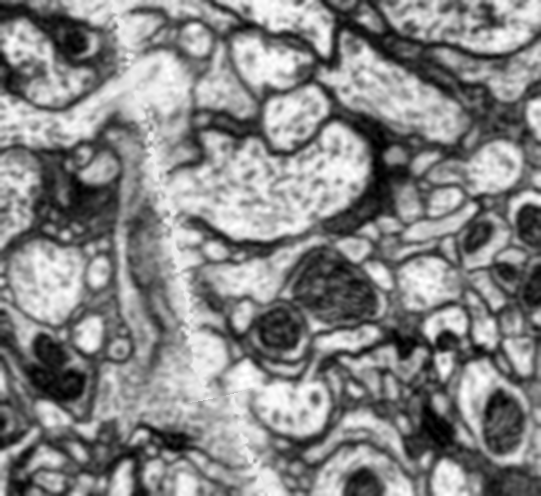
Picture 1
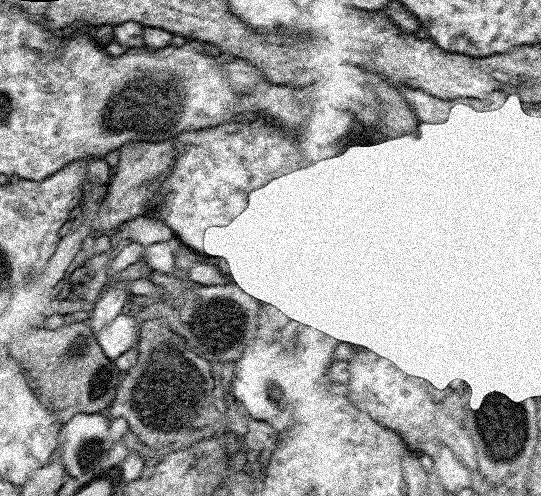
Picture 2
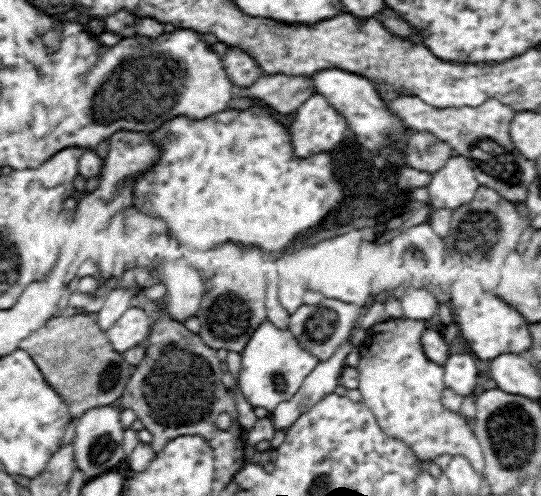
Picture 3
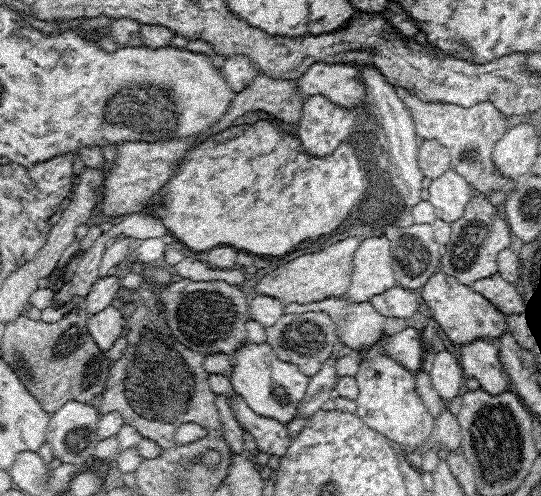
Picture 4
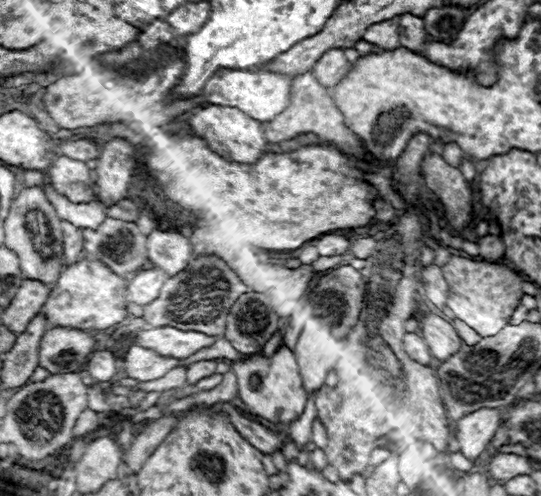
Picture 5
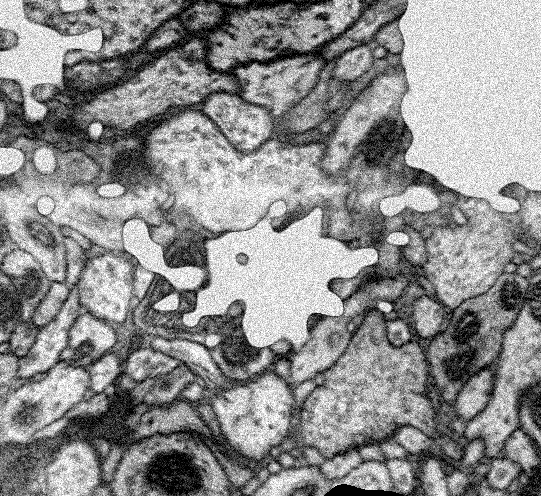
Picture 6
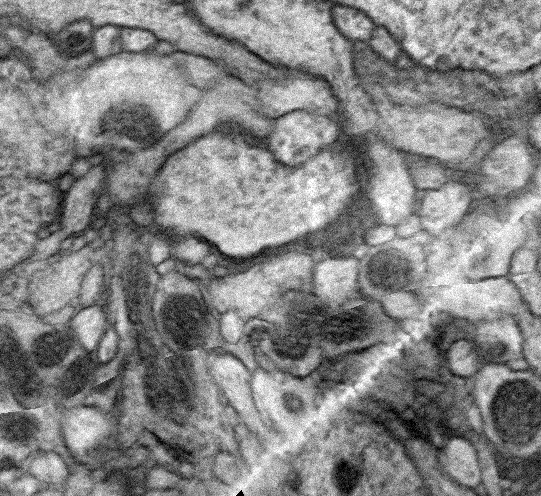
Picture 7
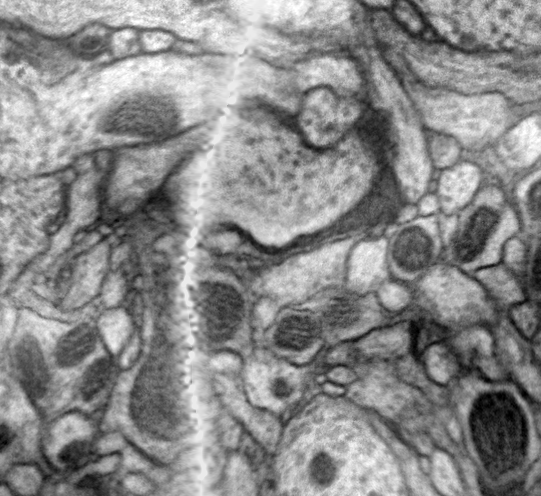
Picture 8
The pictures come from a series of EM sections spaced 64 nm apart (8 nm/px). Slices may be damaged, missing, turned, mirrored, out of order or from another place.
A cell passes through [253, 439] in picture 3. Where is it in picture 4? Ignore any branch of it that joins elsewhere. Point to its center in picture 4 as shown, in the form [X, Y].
[271, 437]

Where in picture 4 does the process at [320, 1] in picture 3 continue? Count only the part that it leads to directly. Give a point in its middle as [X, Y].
[285, 0]

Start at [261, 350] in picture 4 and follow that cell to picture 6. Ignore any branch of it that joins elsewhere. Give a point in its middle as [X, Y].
[254, 416]

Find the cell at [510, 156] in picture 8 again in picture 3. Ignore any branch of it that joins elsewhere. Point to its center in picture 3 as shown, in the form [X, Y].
[532, 132]

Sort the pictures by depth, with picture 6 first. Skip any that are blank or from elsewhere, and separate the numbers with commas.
6, 1, 5, 7, 8, 4, 2, 3

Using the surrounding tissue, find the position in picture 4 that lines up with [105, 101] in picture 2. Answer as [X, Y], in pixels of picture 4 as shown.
[100, 93]

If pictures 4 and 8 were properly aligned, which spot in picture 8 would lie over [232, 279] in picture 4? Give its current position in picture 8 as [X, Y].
[241, 271]

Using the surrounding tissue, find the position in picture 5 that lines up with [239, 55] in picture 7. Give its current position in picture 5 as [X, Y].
[292, 55]

